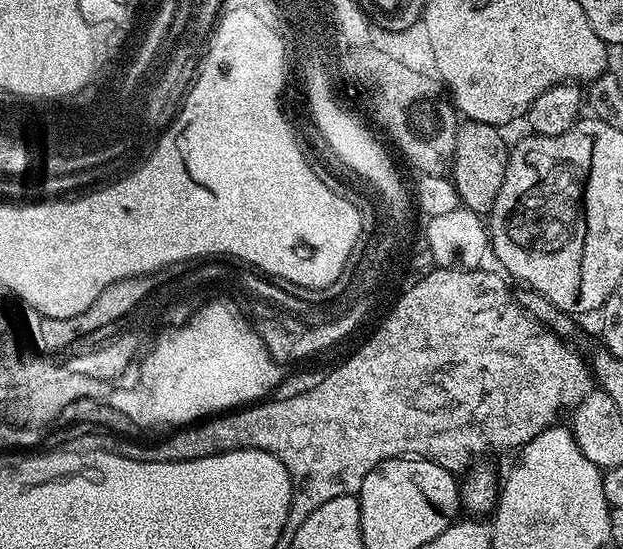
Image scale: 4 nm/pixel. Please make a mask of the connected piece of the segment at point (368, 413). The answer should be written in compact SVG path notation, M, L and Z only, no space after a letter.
M443 270L441 273L435 273L429 279L423 280L419 287L415 287L411 294L407 295L402 303L399 303L394 318L391 318L391 331L399 331L399 335L403 335L403 339L407 339L407 343L403 343L403 345L371 345L366 340L360 344L360 348L343 365L339 366L336 371L334 368L328 373L322 385L317 389L308 389L305 392L295 394L288 403L272 405L272 407L259 407L259 411L247 411L247 415L231 415L231 419L219 419L219 423L207 423L207 427L195 427L195 431L183 431L183 435L170 433L166 436L167 439L161 440L160 443L151 443L148 447L143 443L135 444L135 441L115 441L110 450L118 455L127 455L130 459L143 459L147 463L149 461L189 461L190 459L218 455L220 451L243 451L247 447L273 453L285 465L285 469L289 469L291 474L293 490L291 508L287 518L287 531L294 533L301 525L301 521L305 521L305 517L309 517L309 513L313 513L313 509L318 509L325 501L331 501L334 497L358 494L361 482L368 476L368 473L376 465L387 459L415 456L416 458L431 460L449 472L459 473L472 466L473 460L471 459L491 449L497 453L505 453L522 448L523 444L528 443L533 436L556 422L555 414L558 411L565 410L564 412L566 412L568 409L574 409L593 390L592 369L588 360L586 358L583 360L570 347L570 342L566 338L560 338L550 327L547 327L542 321L534 319L522 307L516 292L513 293L507 288L508 280L498 270L495 270L496 272L487 270Z

